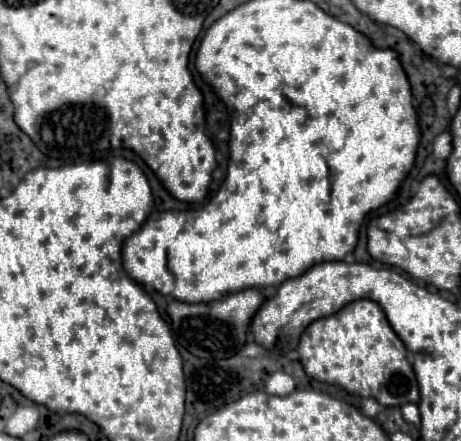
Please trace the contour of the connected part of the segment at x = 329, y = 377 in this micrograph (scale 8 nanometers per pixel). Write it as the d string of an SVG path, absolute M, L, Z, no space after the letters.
M355 300L339 312L313 322L301 334L297 350L305 372L319 382L339 384L347 392L371 396L381 406L419 402L419 388L407 360L407 348L393 332L381 306L373 300Z

